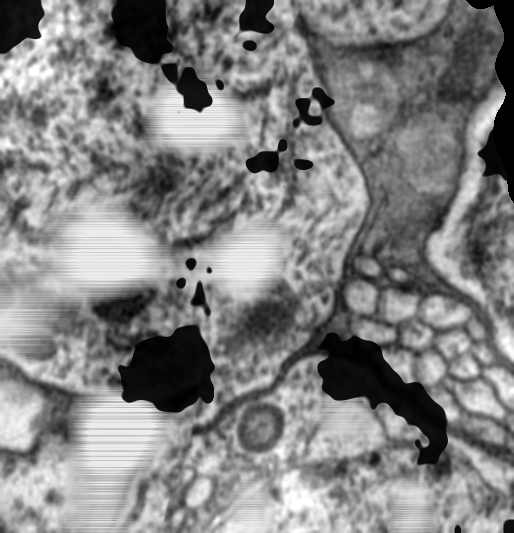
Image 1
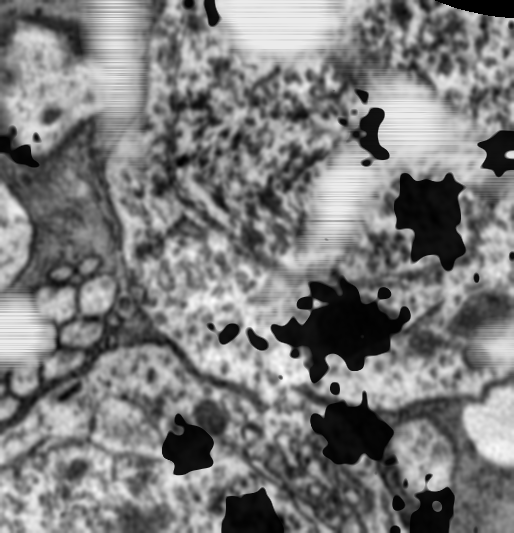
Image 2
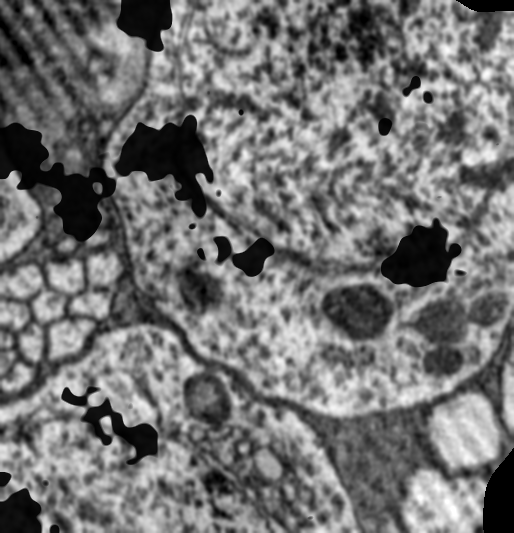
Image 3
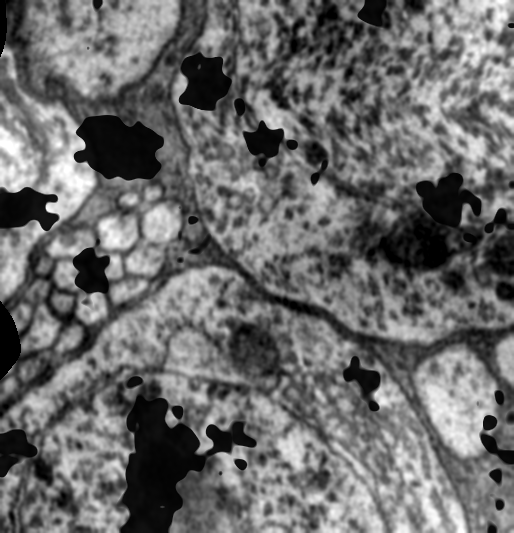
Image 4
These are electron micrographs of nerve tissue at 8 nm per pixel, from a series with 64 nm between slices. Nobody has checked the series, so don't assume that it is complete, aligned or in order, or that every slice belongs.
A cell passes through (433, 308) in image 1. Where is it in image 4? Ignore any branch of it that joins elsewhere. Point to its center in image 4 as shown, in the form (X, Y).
(79, 244)

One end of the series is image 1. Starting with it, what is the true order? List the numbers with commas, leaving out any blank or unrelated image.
1, 3, 2, 4

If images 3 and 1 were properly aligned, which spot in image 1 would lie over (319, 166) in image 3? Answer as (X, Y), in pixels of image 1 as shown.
(164, 153)

